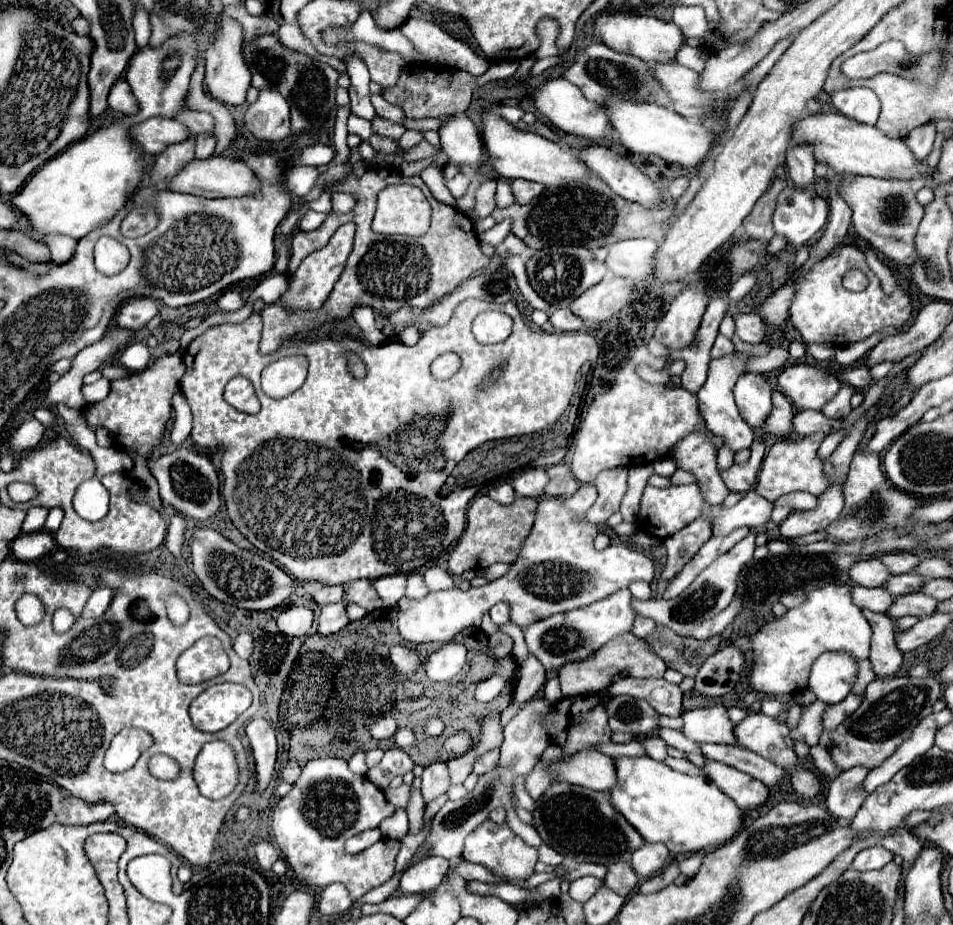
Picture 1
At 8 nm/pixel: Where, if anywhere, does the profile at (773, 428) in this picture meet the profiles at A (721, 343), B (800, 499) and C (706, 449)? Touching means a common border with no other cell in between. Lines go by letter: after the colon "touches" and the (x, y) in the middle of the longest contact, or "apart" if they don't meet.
A: apart
B: apart
C: apart

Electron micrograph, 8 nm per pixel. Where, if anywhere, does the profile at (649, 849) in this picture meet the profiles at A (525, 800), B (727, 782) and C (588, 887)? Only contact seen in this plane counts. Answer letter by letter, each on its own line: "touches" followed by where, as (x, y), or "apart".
A: apart
B: apart
C: apart

